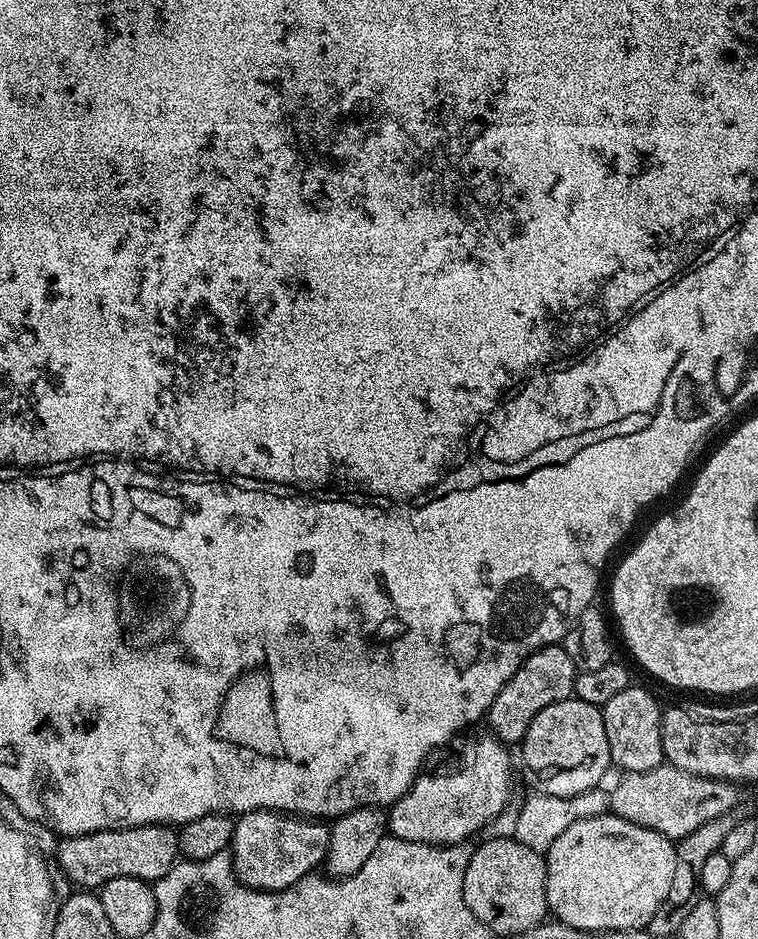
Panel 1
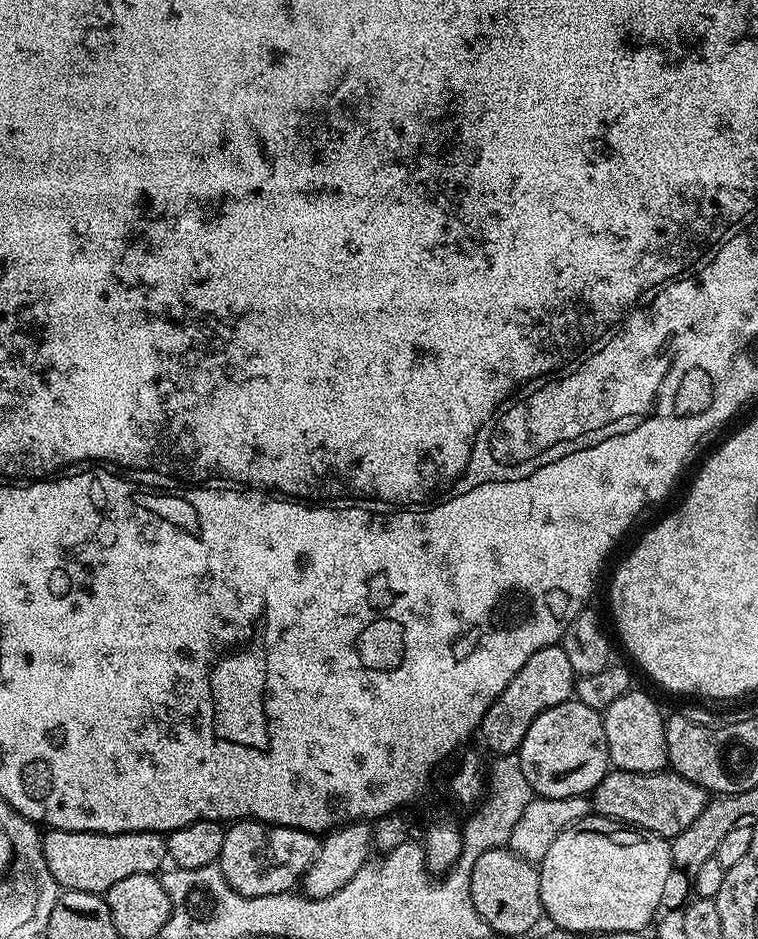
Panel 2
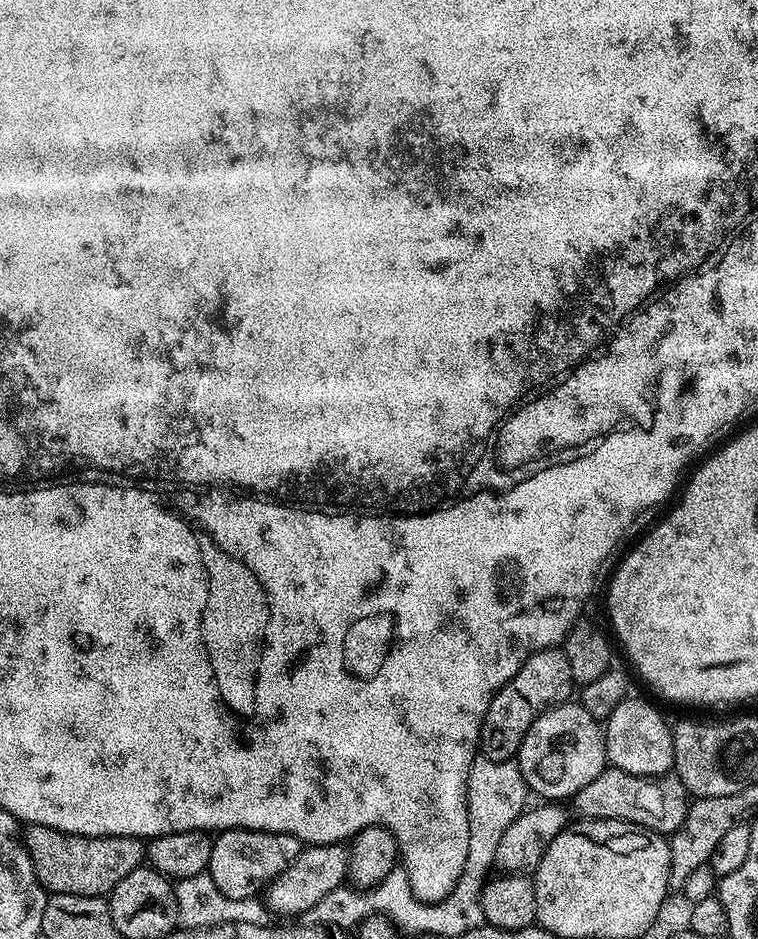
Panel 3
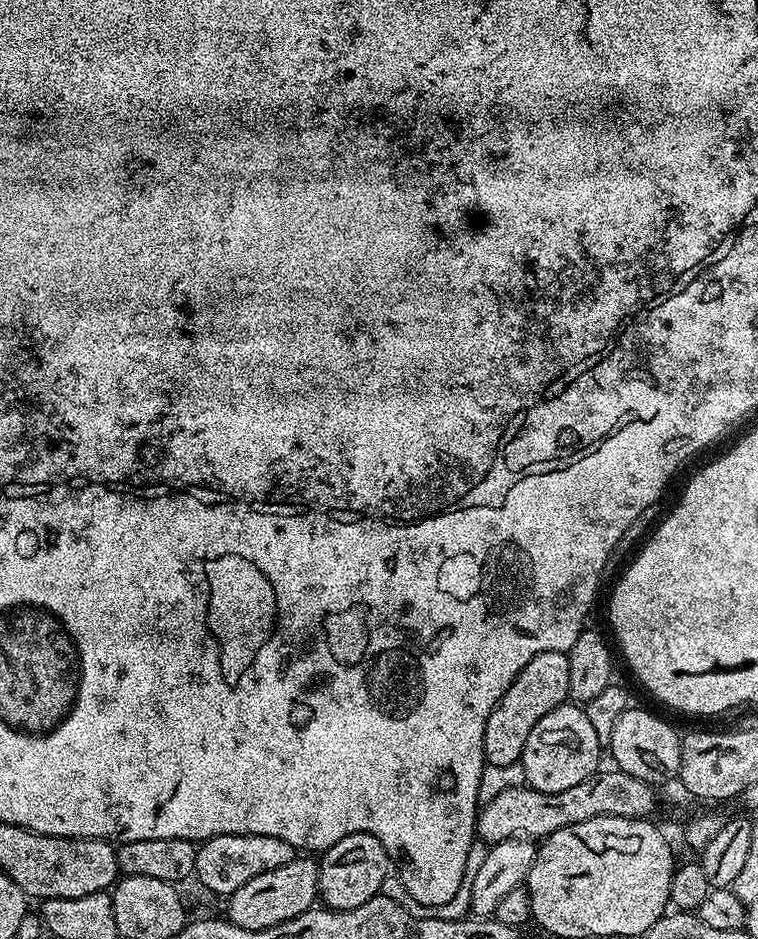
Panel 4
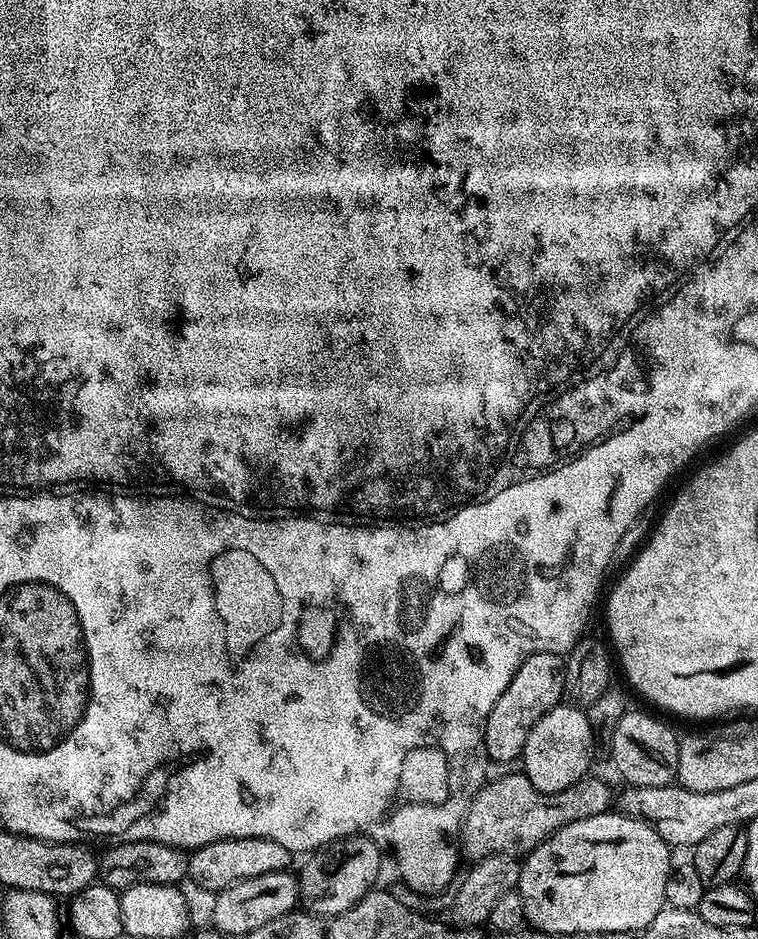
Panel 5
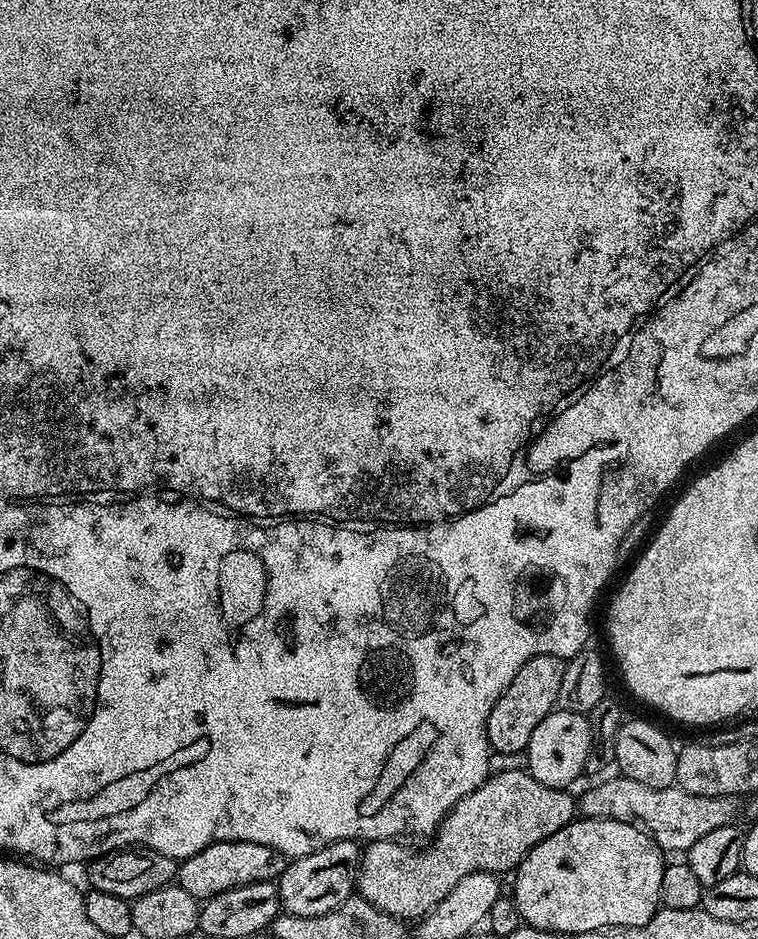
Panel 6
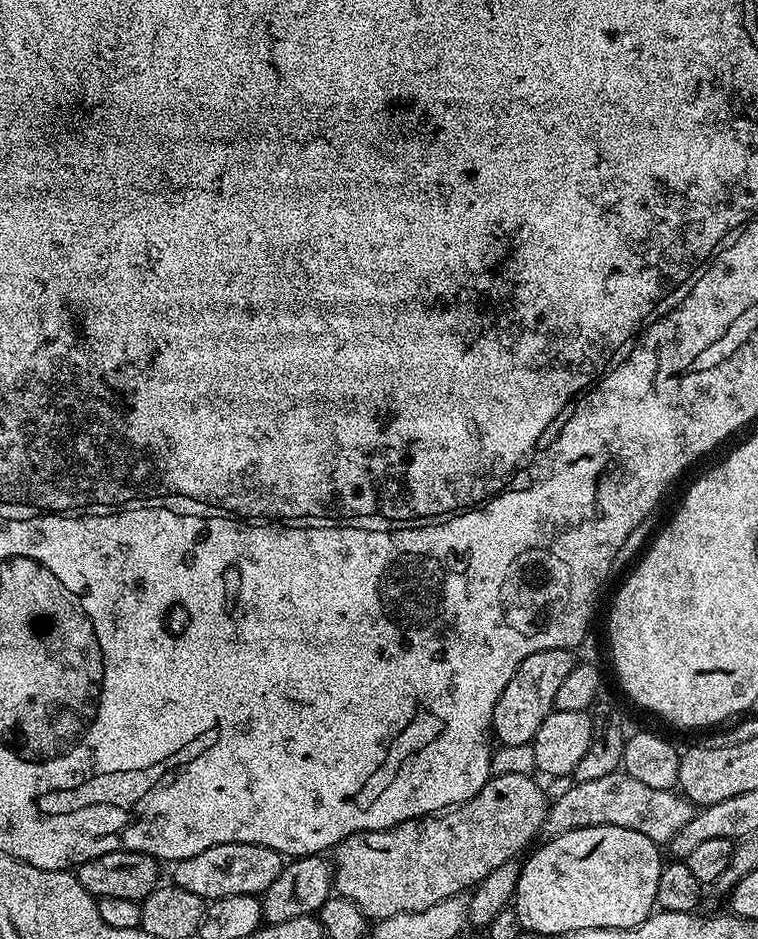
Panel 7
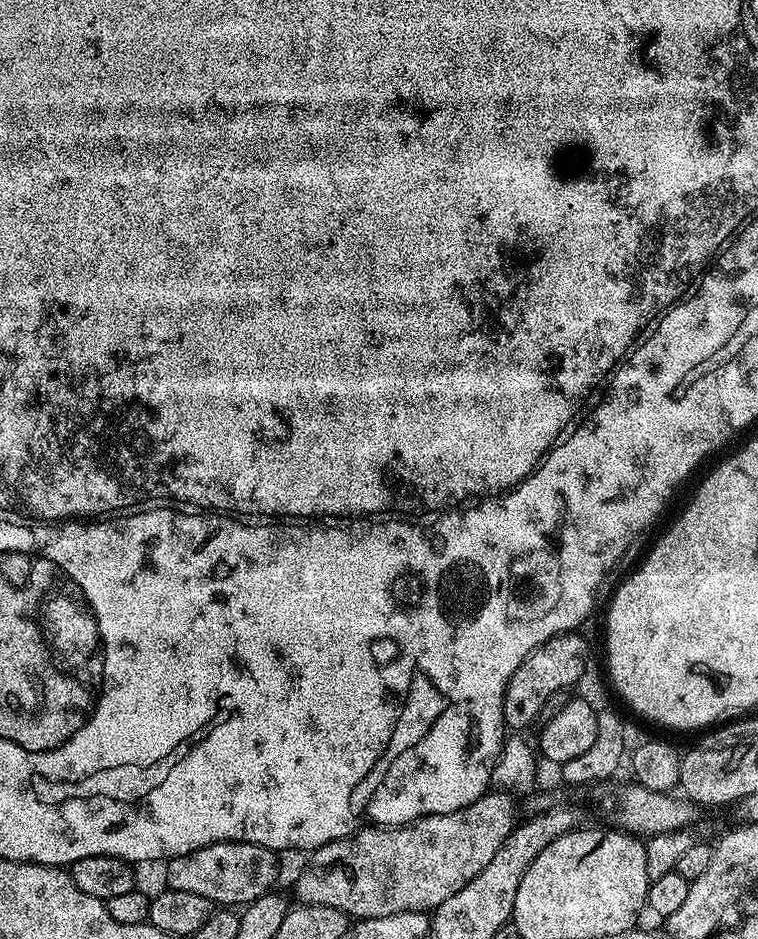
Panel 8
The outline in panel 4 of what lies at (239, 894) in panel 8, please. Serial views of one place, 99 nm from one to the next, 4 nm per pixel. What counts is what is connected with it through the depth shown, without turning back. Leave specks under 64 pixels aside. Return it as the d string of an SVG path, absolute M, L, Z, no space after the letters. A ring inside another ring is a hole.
M226 834L225 836L215 836L203 841L196 850L196 870L195 879L200 879L200 884L208 892L213 892L216 896L227 898L234 894L250 878L258 878L258 874L266 874L266 870L278 870L278 866L286 866L290 861L297 859L298 850L290 846L290 842L282 842L282 838L270 838L262 834Z

